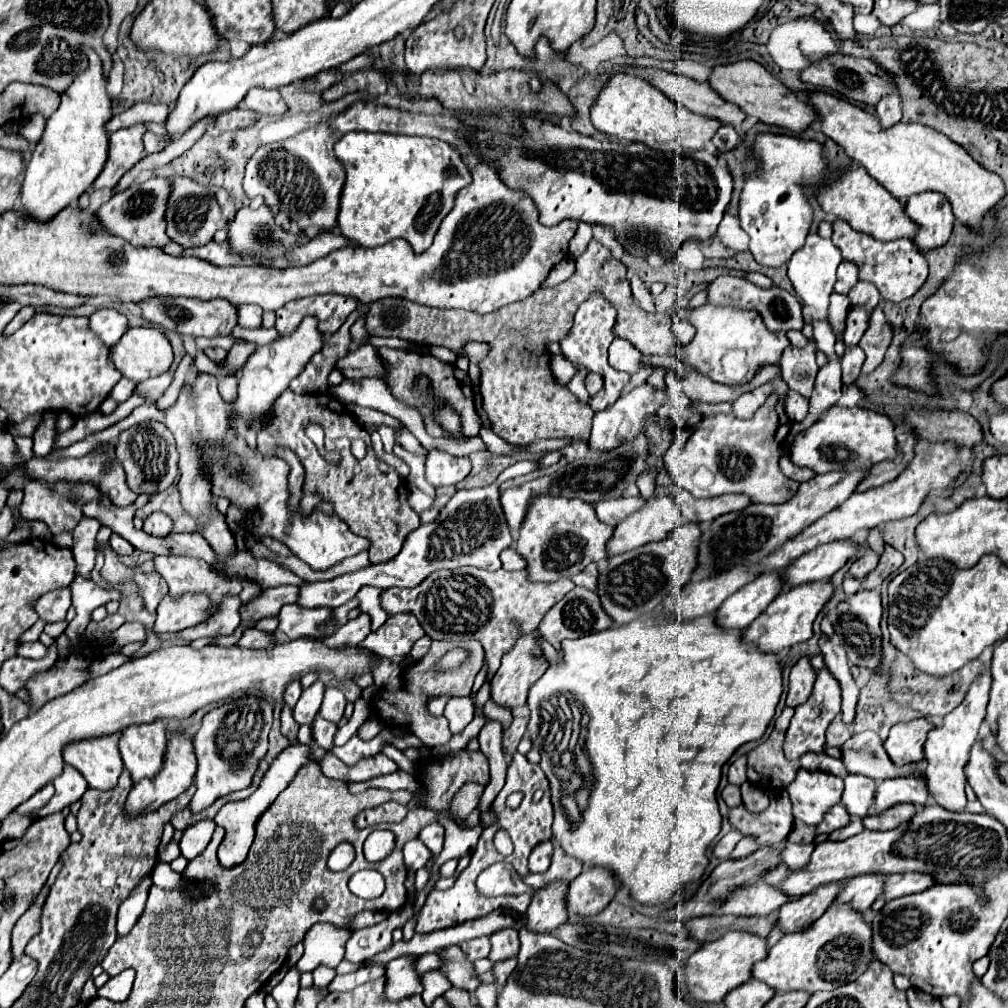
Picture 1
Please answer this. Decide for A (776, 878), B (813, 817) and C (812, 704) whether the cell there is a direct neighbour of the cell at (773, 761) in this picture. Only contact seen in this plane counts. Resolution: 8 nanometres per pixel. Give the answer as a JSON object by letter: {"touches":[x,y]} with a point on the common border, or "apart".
{"A":"apart","B":{"touches":[793,778]},"C":{"touches":[784,740]}}

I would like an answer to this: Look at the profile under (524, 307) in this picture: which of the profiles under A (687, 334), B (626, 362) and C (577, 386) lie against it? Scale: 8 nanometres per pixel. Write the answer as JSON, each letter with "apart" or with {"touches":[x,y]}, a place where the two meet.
{"A":{"touches":[673,333]},"B":{"touches":[631,343]},"C":{"touches":[576,396]}}

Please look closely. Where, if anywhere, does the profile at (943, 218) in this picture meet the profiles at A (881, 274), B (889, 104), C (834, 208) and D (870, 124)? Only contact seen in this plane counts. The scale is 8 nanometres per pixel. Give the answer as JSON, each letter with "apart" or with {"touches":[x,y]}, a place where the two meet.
{"A":{"touches":[916,244]},"B":"apart","C":{"touches":[912,222]},"D":{"touches":[940,194]}}

